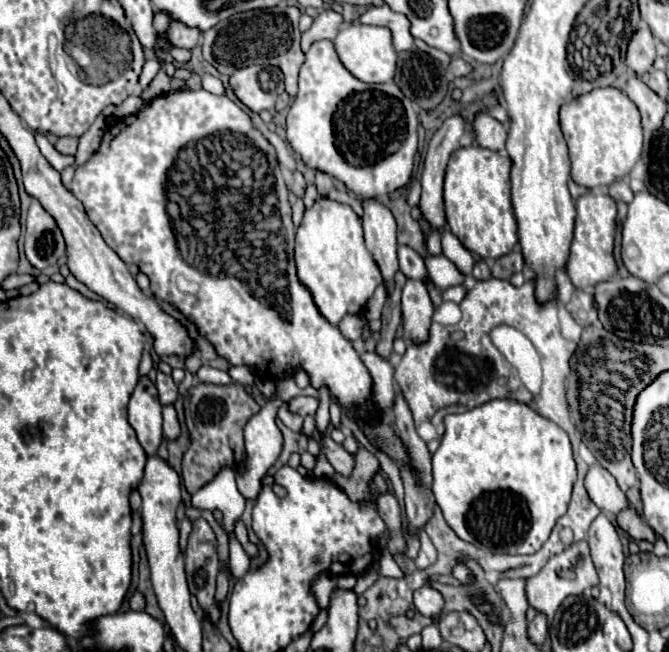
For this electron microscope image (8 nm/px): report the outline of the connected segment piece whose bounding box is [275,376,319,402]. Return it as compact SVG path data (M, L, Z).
M287 376L287 378L279 380L279 382L275 382L275 386L277 386L275 392L283 398L283 402L288 402L297 396L313 396L319 400L317 389L311 385L304 389L297 388L297 384L295 384L295 380L293 380L291 376Z

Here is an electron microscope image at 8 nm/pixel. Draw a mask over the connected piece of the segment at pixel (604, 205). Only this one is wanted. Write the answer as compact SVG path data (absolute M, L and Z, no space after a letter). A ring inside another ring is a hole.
M587 192L575 202L575 234L571 242L571 254L567 262L567 276L577 288L591 288L599 282L611 280L617 274L617 262L613 256L615 230L617 230L617 204L607 194Z

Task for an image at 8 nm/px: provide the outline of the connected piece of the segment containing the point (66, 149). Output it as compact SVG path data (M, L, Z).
M63 136L63 138L57 138L57 150L61 154L75 154L77 152L77 144L79 144L79 138L75 136Z

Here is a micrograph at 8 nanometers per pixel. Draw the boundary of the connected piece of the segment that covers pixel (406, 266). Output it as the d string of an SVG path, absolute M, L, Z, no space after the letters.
M399 246L397 256L399 256L399 268L407 278L413 278L413 280L429 278L423 258L411 246Z

